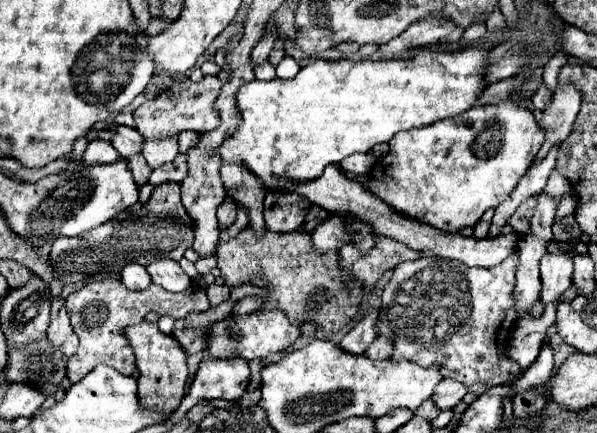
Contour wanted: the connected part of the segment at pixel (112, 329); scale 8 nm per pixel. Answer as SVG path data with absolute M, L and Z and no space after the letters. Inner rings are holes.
M105 278L101 282L91 282L83 286L81 290L67 296L67 310L71 316L71 326L75 334L79 336L79 348L75 356L69 358L67 364L67 378L71 382L79 382L91 368L97 364L107 364L111 368L117 368L117 372L133 374L135 372L135 356L129 346L129 342L123 336L123 328L129 324L139 324L147 312L154 311L161 316L173 316L173 318L185 318L191 312L205 312L211 304L207 300L205 290L193 286L187 292L167 292L165 288L159 288L157 284L151 284L147 290L133 292L127 290L121 280Z

